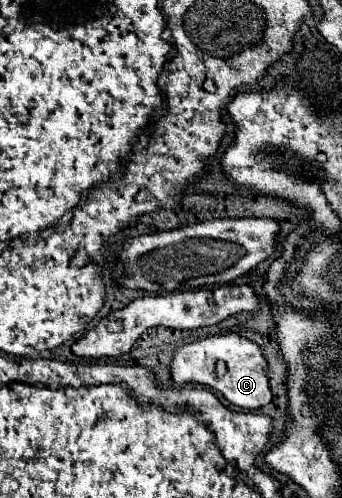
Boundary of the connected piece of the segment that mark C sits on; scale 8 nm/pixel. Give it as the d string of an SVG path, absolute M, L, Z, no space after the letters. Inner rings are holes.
M235 333L207 337L179 347L171 359L171 381L177 385L185 383L209 385L211 389L219 391L231 405L241 409L259 409L271 403L271 389L267 383L267 361L261 353L261 347ZM217 361L225 361L227 365L227 373L221 379L215 377Z

